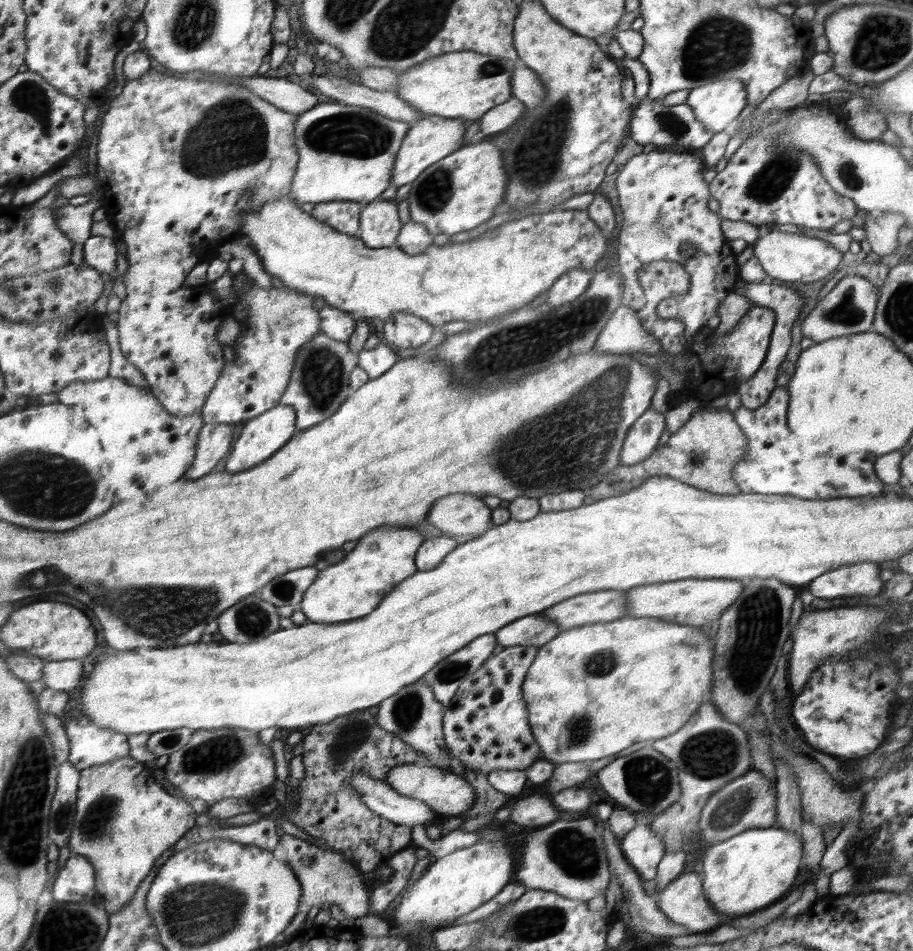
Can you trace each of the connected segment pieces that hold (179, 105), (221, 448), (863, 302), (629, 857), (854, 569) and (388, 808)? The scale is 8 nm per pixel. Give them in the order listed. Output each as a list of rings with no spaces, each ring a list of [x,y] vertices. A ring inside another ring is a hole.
[[[151,69],[140,78],[126,81],[122,94],[111,102],[108,111],[102,118],[102,125],[98,130],[98,144],[96,146],[96,176],[101,187],[101,198],[105,212],[113,224],[113,228],[122,232],[122,240],[126,244],[126,260],[128,269],[124,273],[124,281],[127,296],[144,296],[143,300],[149,300],[156,296],[168,295],[170,292],[179,290],[182,282],[186,280],[188,272],[198,262],[209,262],[210,256],[217,254],[212,248],[219,251],[226,243],[233,239],[230,234],[236,234],[240,230],[241,218],[248,211],[256,211],[255,208],[264,205],[266,201],[276,200],[288,196],[292,179],[295,176],[295,168],[299,162],[299,149],[295,145],[295,120],[296,113],[286,112],[284,109],[276,108],[264,99],[254,95],[245,86],[232,84],[231,82],[208,82],[207,80],[194,80],[193,75],[178,74],[180,78],[164,76]],[[250,191],[253,196],[249,206],[245,210],[236,208],[235,204],[239,198]]]
[[[238,423],[205,425],[200,432],[194,464],[183,474],[183,478],[198,479],[211,473],[214,466],[231,450],[233,434],[239,426],[241,424]]]
[[[846,275],[817,302],[814,310],[804,319],[800,330],[804,337],[811,338],[816,343],[867,332],[873,324],[878,300],[879,289],[866,277]]]
[[[636,825],[621,838],[620,846],[625,859],[643,882],[656,876],[660,859],[665,856],[664,844],[649,825]]]
[[[872,562],[846,564],[812,580],[808,588],[812,596],[830,598],[830,600],[840,596],[856,596],[856,594],[868,594],[874,597],[882,594],[885,576],[878,568],[878,564]]]
[[[356,773],[350,780],[352,789],[358,797],[363,798],[364,805],[383,820],[394,824],[404,824],[410,828],[416,824],[428,826],[442,818],[422,800],[402,796],[383,780]]]

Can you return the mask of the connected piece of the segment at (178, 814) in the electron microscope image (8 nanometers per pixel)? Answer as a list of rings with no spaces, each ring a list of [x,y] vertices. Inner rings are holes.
[[[129,754],[80,771],[77,789],[78,807],[68,845],[73,854],[87,857],[95,867],[95,890],[103,896],[108,914],[116,914],[116,911],[131,900],[140,882],[152,870],[154,860],[168,846],[176,844],[196,824],[194,820],[197,820],[197,814],[194,814],[190,802],[168,794],[162,785],[148,786],[148,782],[153,782],[153,779],[153,771]]]

